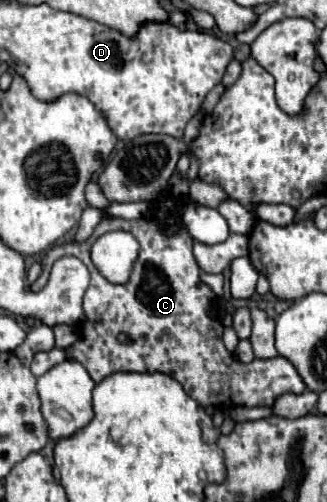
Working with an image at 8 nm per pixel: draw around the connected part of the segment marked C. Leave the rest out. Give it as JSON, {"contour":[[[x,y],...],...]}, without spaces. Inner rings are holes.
{"contour":[[[167,195],[165,199],[161,199],[151,217],[141,217],[141,219],[119,219],[119,217],[105,217],[93,231],[93,235],[83,241],[83,243],[65,243],[61,247],[53,247],[43,255],[43,273],[39,275],[39,279],[31,285],[31,291],[39,291],[45,287],[49,273],[51,273],[51,265],[55,259],[65,257],[65,255],[73,255],[77,259],[81,259],[87,269],[91,271],[91,285],[85,291],[85,303],[83,303],[83,311],[87,315],[87,323],[83,327],[79,327],[79,335],[81,339],[77,343],[73,343],[67,349],[69,359],[79,361],[91,375],[91,379],[95,383],[99,383],[101,379],[105,379],[111,373],[117,371],[137,371],[137,373],[165,373],[169,377],[173,377],[175,381],[181,383],[181,387],[185,389],[187,395],[191,395],[195,401],[199,401],[199,405],[207,407],[207,405],[215,405],[215,407],[227,407],[231,405],[245,405],[245,407],[271,407],[277,395],[283,393],[303,393],[305,391],[305,383],[301,379],[301,375],[297,373],[297,369],[285,359],[285,357],[275,357],[275,359],[253,359],[249,365],[235,361],[233,355],[225,349],[221,335],[223,335],[223,325],[217,317],[213,317],[213,307],[217,303],[215,293],[201,283],[199,279],[199,265],[193,257],[193,239],[189,235],[189,231],[179,225],[179,229],[171,235],[167,235],[167,229],[179,223],[177,217],[177,205],[179,205],[181,197],[175,195]],[[107,231],[129,231],[133,233],[133,237],[139,241],[139,257],[133,265],[131,277],[127,283],[123,285],[115,285],[109,283],[103,275],[99,275],[97,267],[91,261],[91,247],[95,243],[95,239]],[[125,333],[131,341],[129,343],[119,343],[117,337]]]}

